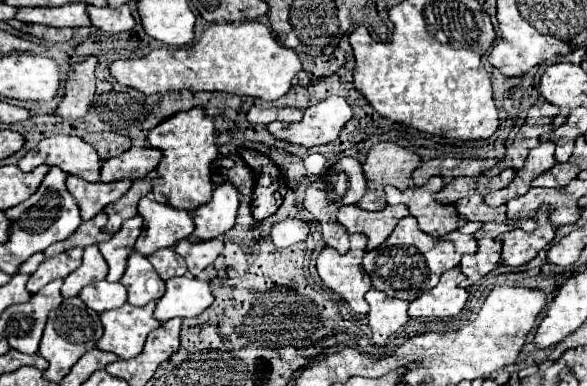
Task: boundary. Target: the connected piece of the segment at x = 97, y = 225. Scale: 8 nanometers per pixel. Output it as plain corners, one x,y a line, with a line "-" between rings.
99,212
95,218
83,222
77,232
73,232
67,240
61,240
61,242
55,242
51,244
47,250
45,250
45,256
51,258
51,256
57,256
69,248
75,248
75,246
91,246
91,244
99,244
99,242
105,242
111,238
111,234
107,234
103,230
103,226
107,224
107,214
105,212

